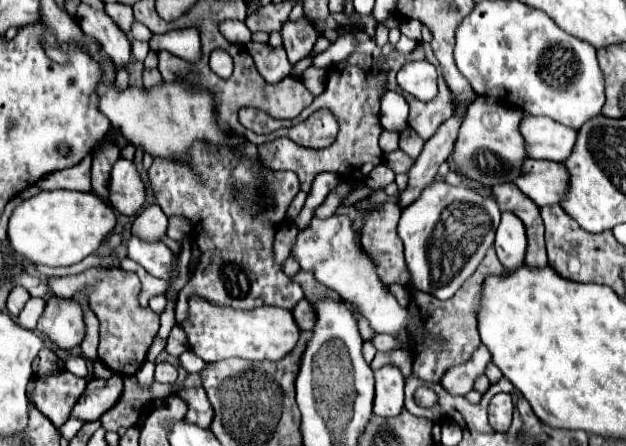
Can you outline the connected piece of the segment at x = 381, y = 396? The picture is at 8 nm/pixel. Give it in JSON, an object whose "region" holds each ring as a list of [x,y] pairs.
{"region":[[[383,366],[375,372],[375,408],[381,418],[397,416],[403,410],[403,376],[395,366]]]}

